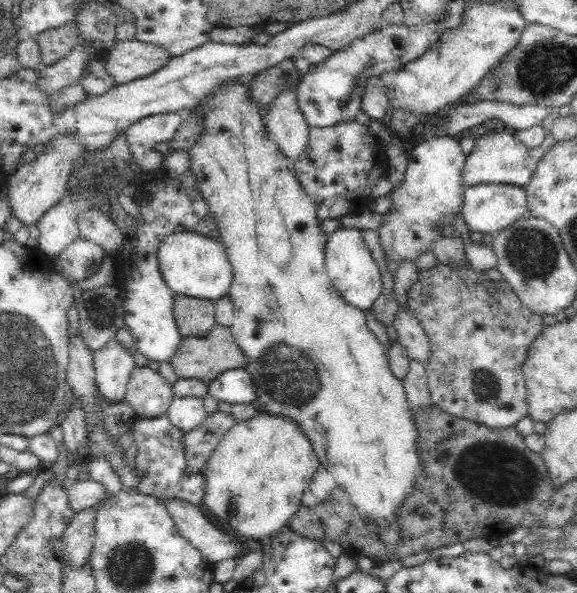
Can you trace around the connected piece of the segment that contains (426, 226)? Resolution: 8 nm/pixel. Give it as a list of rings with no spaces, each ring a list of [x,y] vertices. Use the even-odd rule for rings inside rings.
[[[428,137],[412,148],[412,153],[407,156],[408,166],[406,177],[399,187],[393,187],[388,195],[392,195],[392,208],[384,214],[384,220],[380,228],[376,230],[379,234],[379,241],[388,259],[396,263],[407,259],[415,262],[415,258],[422,252],[431,252],[431,245],[436,239],[442,238],[442,234],[433,228],[433,224],[451,224],[454,214],[458,214],[463,203],[462,170],[465,166],[467,155],[460,148],[458,137]]]

